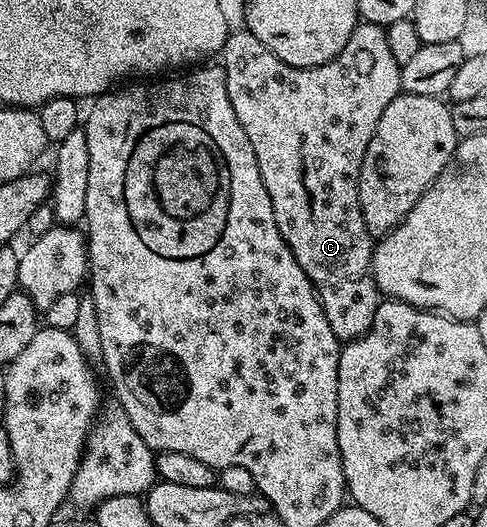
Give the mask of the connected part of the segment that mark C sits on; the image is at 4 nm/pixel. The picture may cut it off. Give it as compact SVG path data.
M359 23L351 31L351 39L339 51L337 57L332 57L327 63L316 65L310 69L296 69L293 65L283 63L283 59L276 57L255 35L251 35L249 30L241 27L239 31L230 32L229 38L225 40L225 45L219 54L219 64L225 73L227 83L227 99L231 99L231 107L235 107L235 119L239 119L239 124L243 126L243 131L247 131L247 139L251 139L251 147L255 147L255 159L259 163L259 175L263 175L263 183L267 187L267 195L271 195L271 211L275 211L275 223L283 235L283 239L291 247L299 267L307 275L307 279L317 291L317 298L321 301L323 311L327 315L327 323L331 323L331 331L335 331L337 340L344 343L354 341L356 337L362 337L371 327L375 319L375 311L379 304L379 290L373 278L373 247L374 238L363 219L363 211L359 203L359 175L361 174L361 164L363 155L367 155L367 143L371 143L371 135L375 135L375 127L379 123L379 115L383 115L387 103L395 99L397 94L402 92L401 87L401 66L395 63L395 55L391 55L391 47L387 43L387 35L384 28L379 25Z

